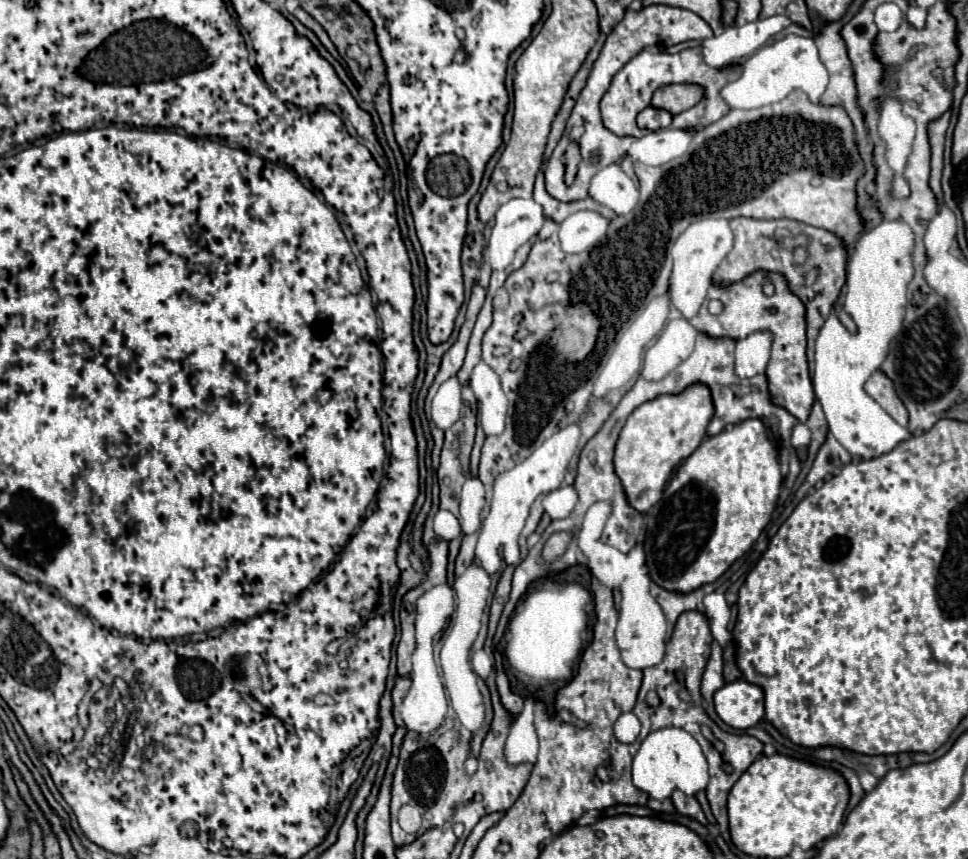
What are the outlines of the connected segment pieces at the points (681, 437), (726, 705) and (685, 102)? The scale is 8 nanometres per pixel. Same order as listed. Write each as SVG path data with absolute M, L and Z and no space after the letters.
M700 382L690 384L680 394L660 394L630 414L616 442L614 466L632 508L648 512L662 498L674 468L680 466L706 438L706 428L712 416L714 404L710 388Z
M736 680L714 694L714 706L728 726L746 730L764 718L764 692L756 684Z
M670 84L670 86L662 86L654 92L652 98L652 106L654 108L664 108L672 114L680 114L684 110L692 106L696 106L702 98L704 90L698 84Z

